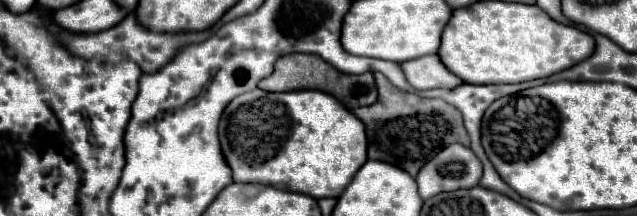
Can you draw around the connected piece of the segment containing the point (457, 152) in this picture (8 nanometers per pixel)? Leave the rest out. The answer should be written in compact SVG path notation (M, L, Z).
M451 144L419 170L419 196L427 200L441 192L473 188L479 184L481 174L483 166L473 150L463 144Z

